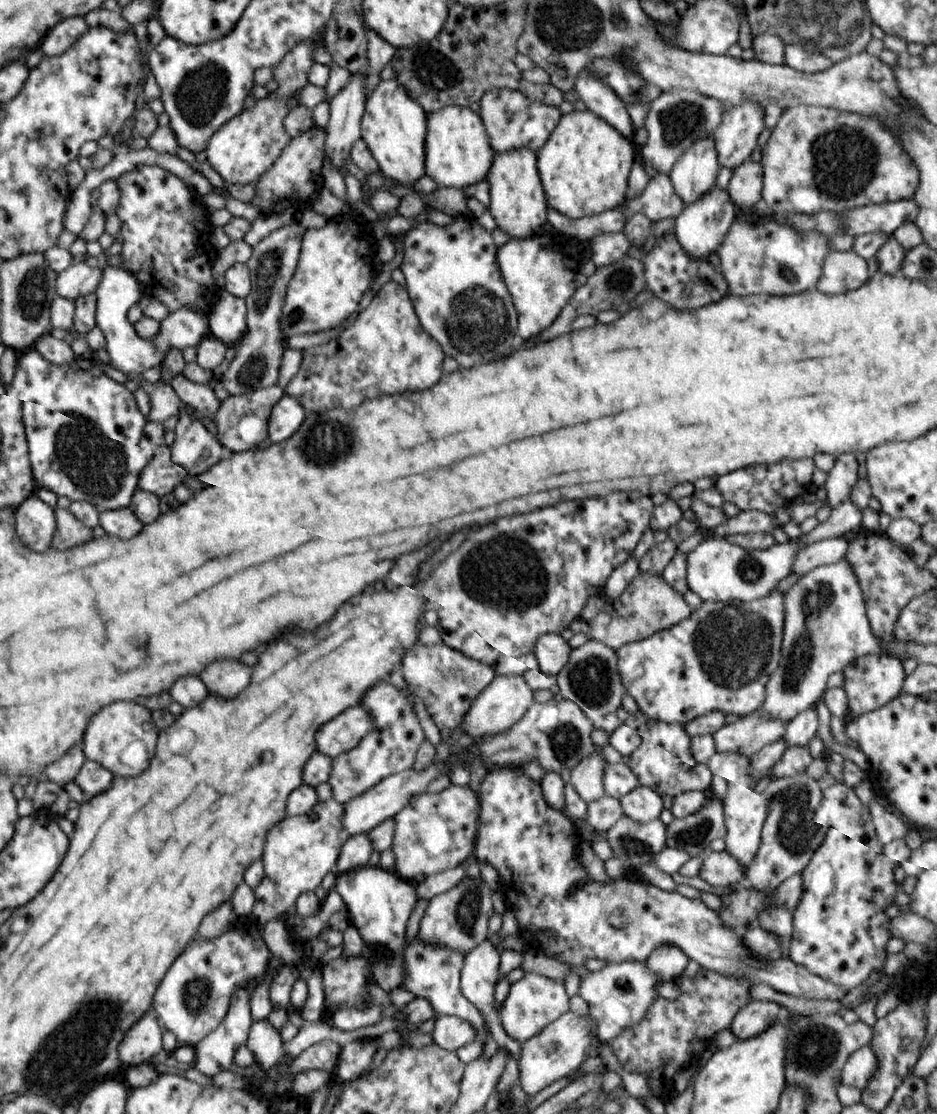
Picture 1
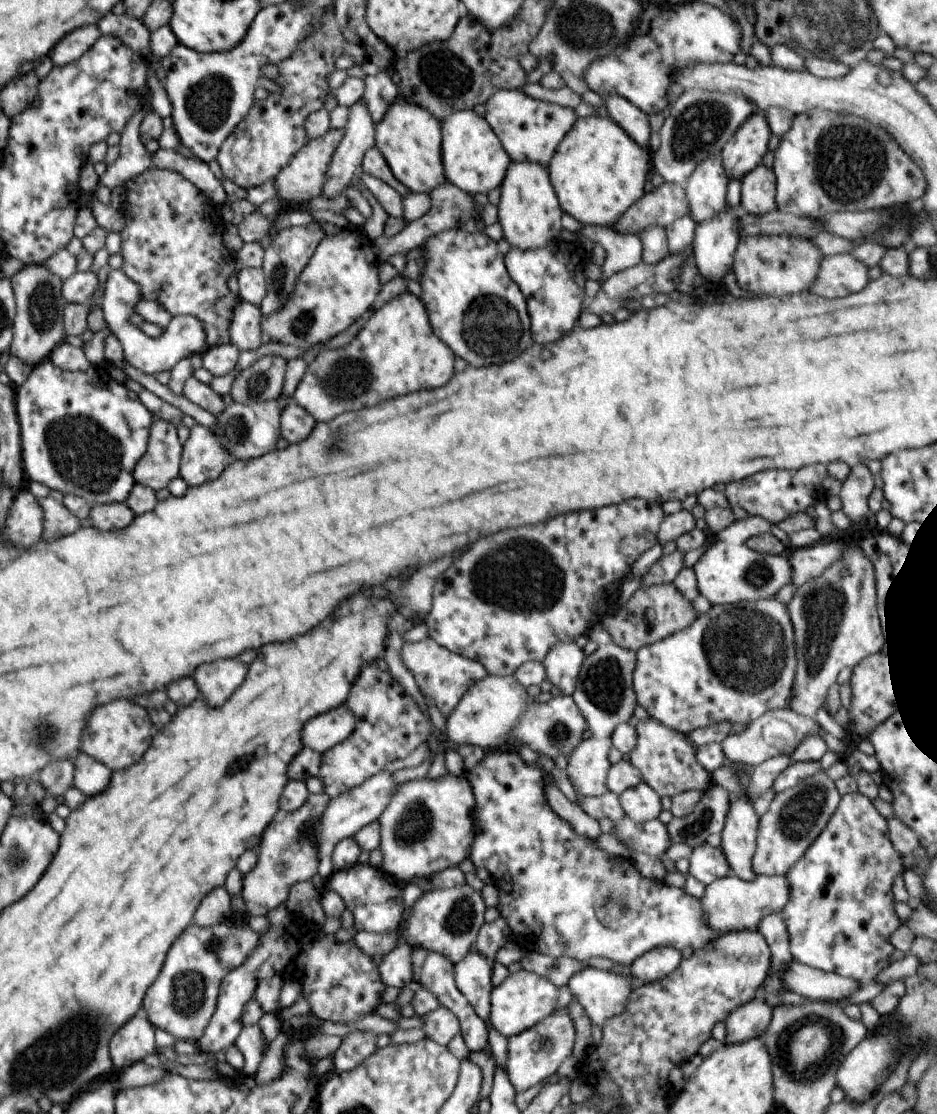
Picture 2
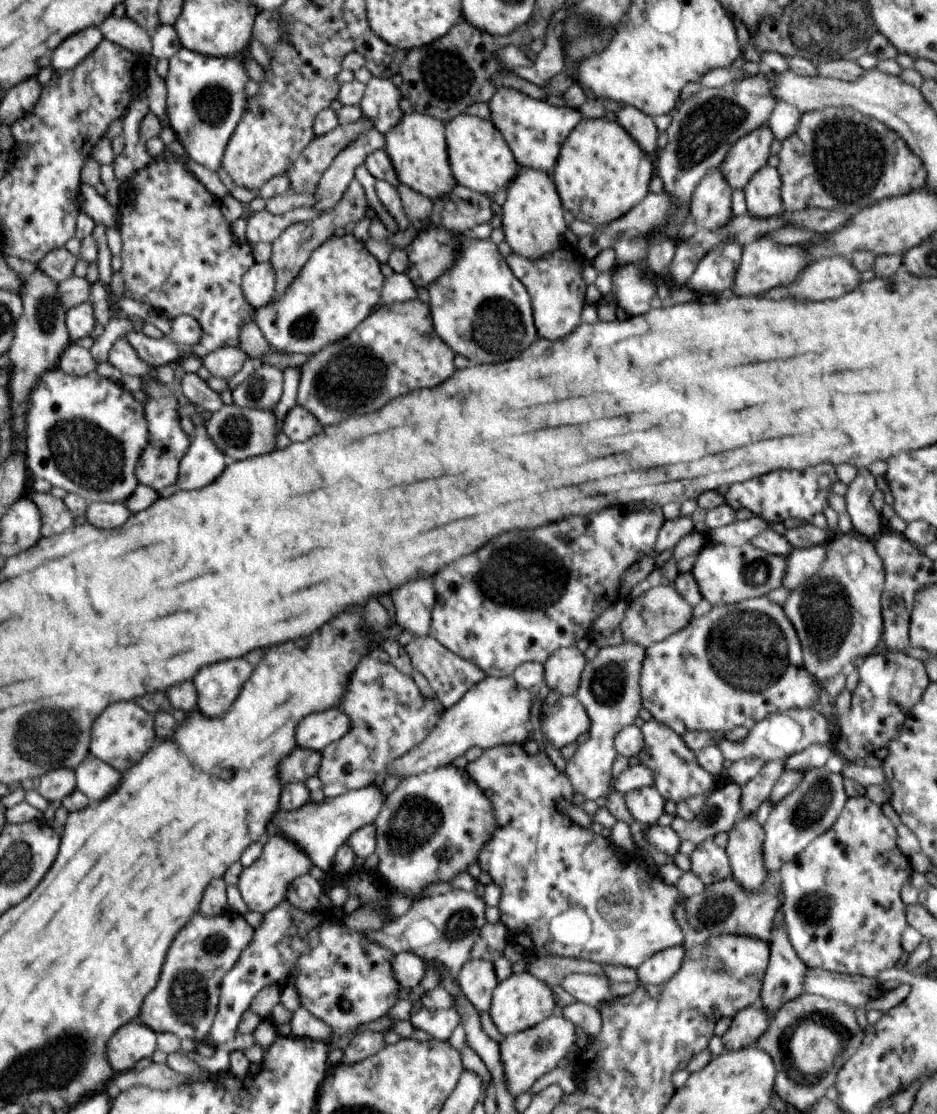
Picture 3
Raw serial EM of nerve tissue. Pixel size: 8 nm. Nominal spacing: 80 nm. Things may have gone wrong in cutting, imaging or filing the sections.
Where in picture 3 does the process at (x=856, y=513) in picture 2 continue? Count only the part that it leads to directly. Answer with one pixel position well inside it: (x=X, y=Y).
(x=868, y=521)

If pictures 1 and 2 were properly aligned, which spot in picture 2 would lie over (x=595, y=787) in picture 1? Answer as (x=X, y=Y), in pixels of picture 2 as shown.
(x=587, y=783)

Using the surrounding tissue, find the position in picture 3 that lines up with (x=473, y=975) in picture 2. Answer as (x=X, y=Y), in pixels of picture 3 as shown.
(x=473, y=975)

